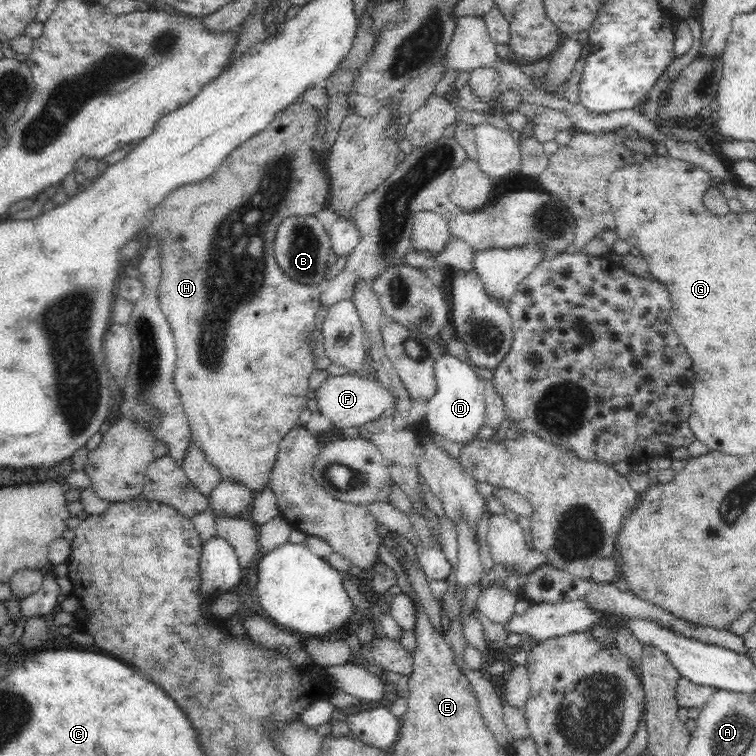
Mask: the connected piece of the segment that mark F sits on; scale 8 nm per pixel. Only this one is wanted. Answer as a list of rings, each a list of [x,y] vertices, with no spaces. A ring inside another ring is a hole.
[[[346,372],[332,374],[331,377],[317,389],[319,410],[326,418],[334,422],[336,428],[360,427],[367,422],[375,421],[386,412],[398,409],[397,399],[375,377]]]

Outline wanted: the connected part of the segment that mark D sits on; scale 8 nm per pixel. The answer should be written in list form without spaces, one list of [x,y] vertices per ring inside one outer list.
[[[443,352],[434,360],[435,394],[427,401],[426,424],[432,434],[440,434],[450,442],[466,445],[484,424],[484,389],[474,373],[474,368],[460,361],[456,356]]]

